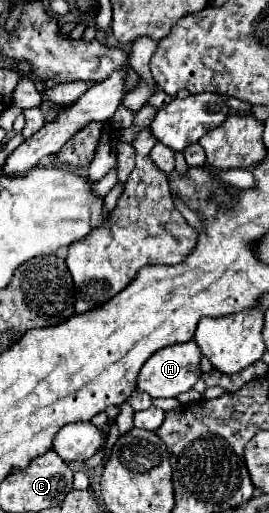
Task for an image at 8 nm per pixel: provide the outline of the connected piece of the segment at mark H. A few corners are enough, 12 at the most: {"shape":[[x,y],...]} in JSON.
{"shape":[[195,341],[163,347],[141,367],[137,389],[177,397],[201,377]]}

